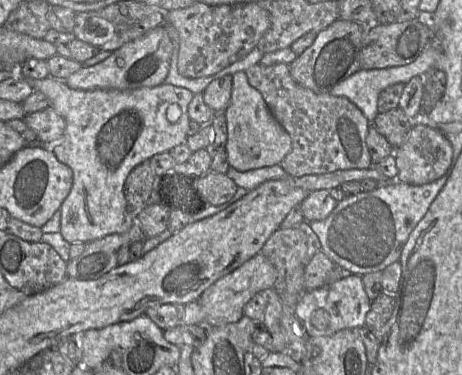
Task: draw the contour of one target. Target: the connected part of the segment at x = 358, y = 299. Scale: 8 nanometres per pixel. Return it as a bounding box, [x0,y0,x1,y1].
[295,274,371,337]

